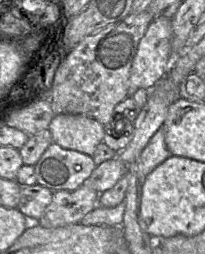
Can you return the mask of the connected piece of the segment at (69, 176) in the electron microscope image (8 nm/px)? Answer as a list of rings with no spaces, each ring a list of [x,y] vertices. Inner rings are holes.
[[[51,143],[34,165],[36,184],[53,193],[82,186],[96,165],[91,156]]]

